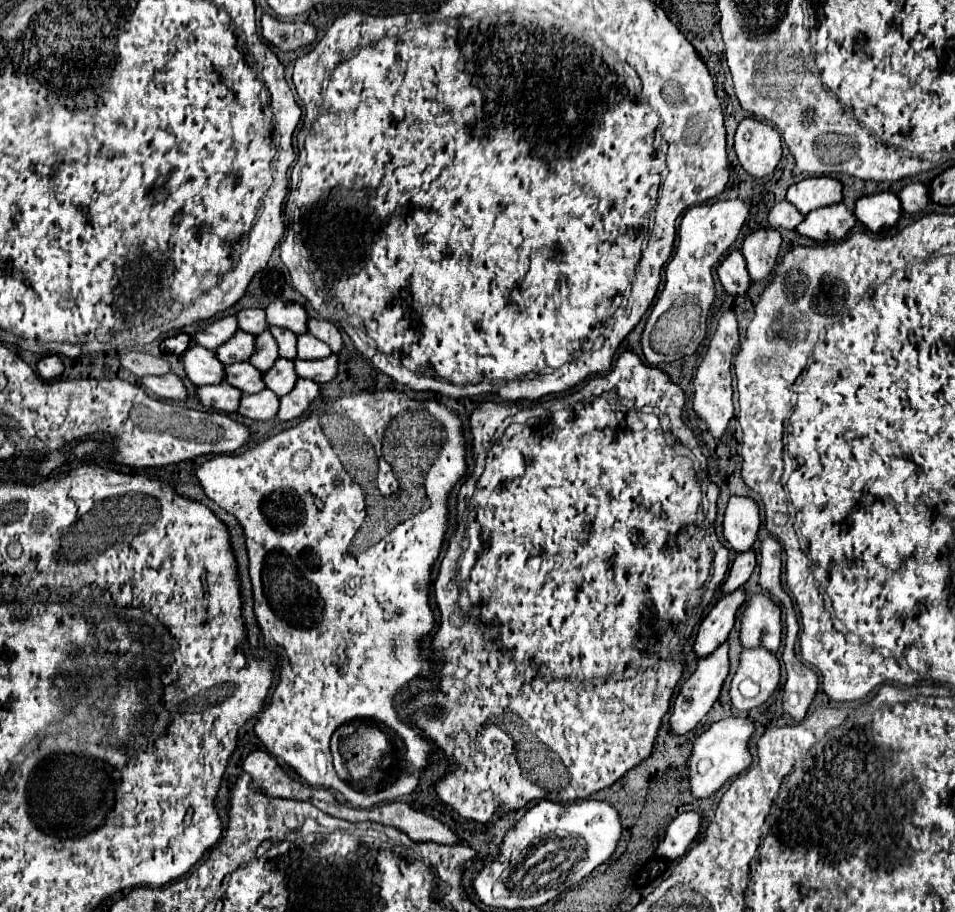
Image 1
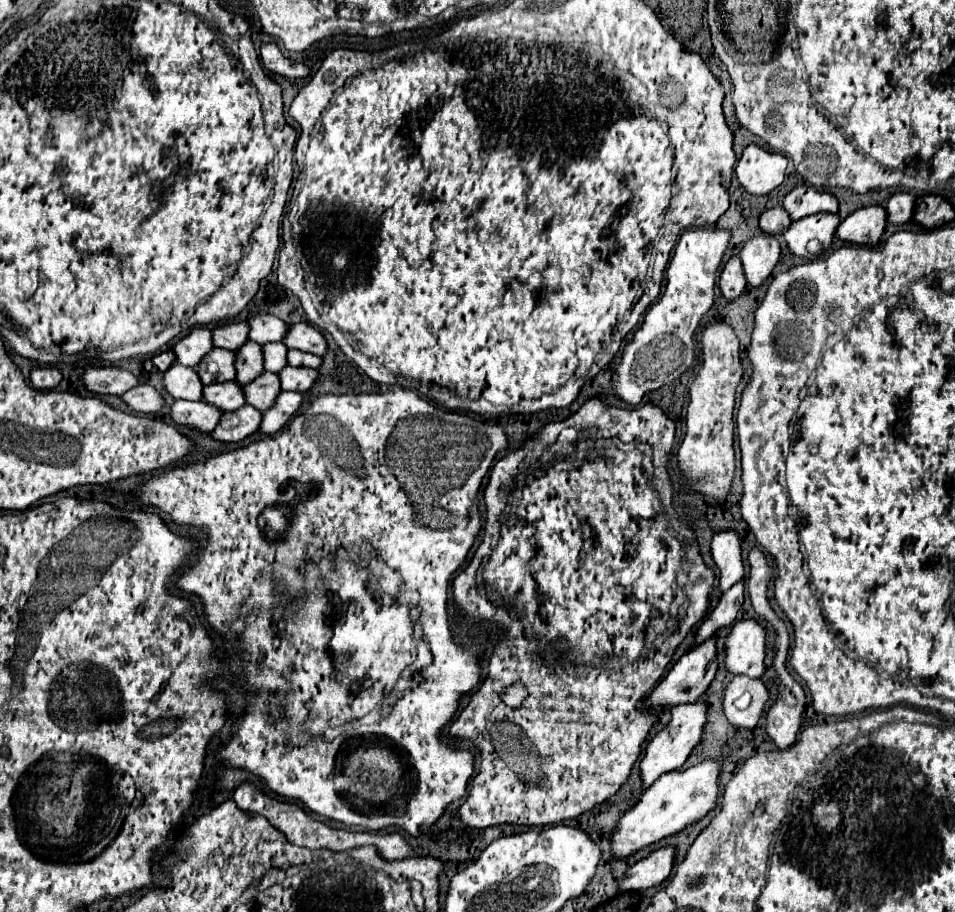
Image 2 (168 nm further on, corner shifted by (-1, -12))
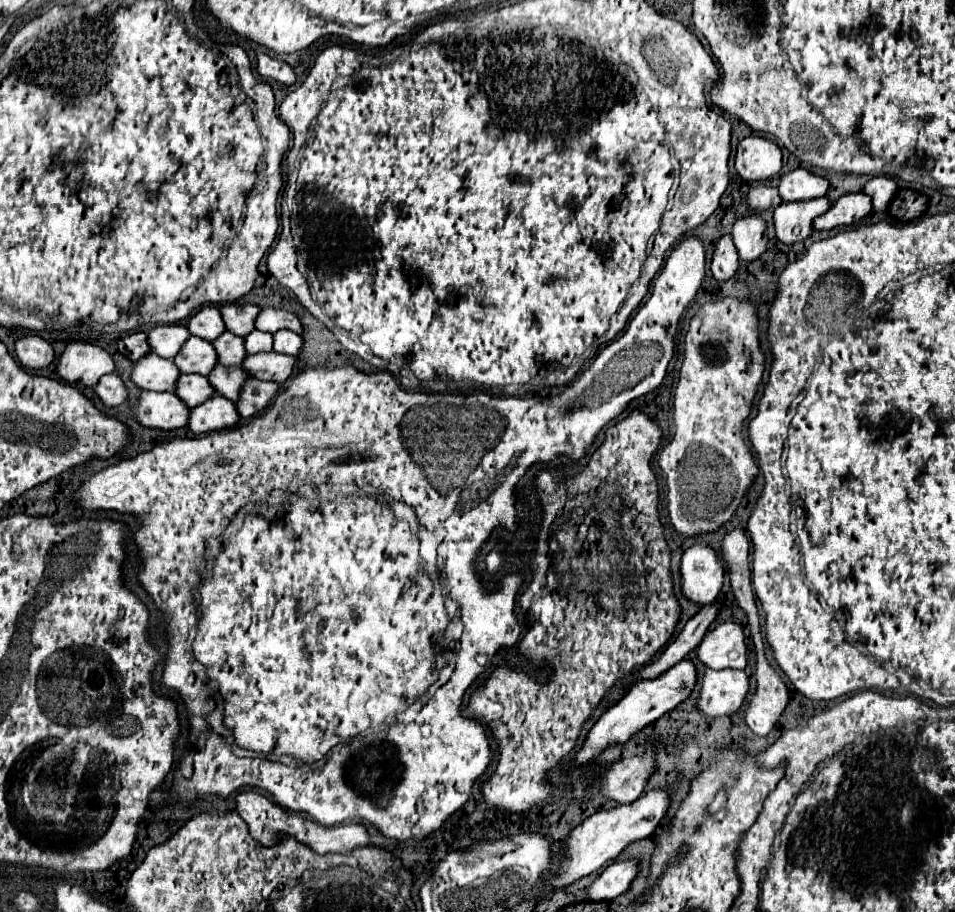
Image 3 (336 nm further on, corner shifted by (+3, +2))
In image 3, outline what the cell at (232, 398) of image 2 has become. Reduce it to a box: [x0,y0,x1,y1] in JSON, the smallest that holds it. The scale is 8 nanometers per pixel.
[174,374,214,406]

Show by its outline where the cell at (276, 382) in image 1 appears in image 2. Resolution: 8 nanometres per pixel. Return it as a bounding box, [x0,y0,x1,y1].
[244,372,282,412]

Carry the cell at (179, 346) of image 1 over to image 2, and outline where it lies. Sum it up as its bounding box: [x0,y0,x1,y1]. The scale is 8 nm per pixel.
[152,350,176,372]

